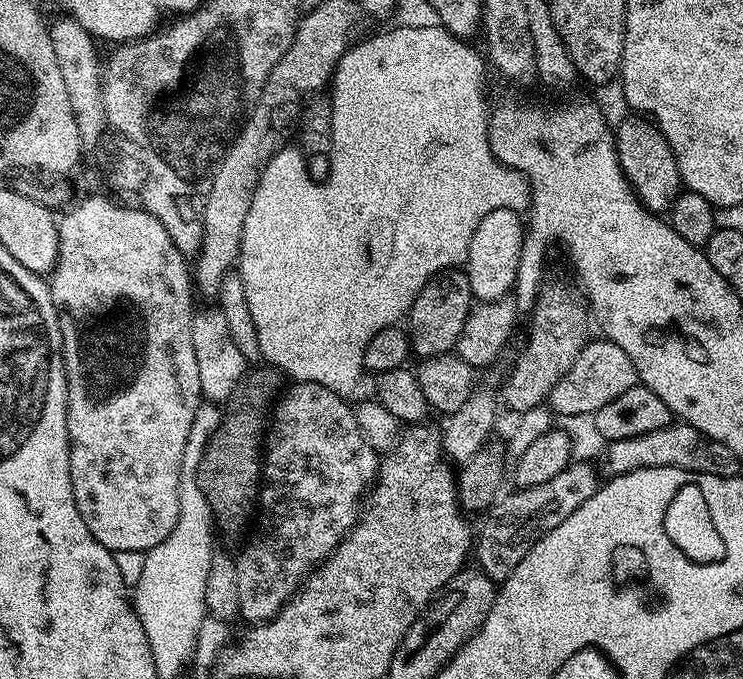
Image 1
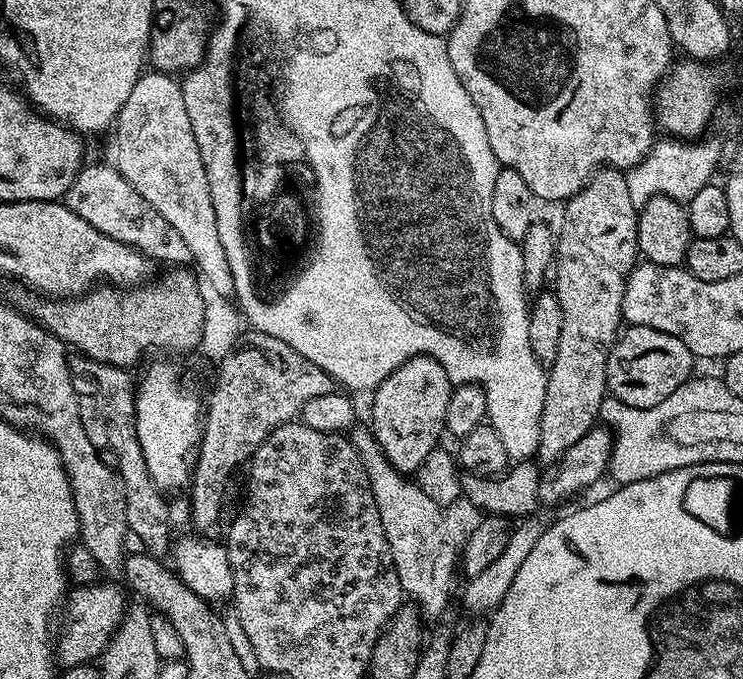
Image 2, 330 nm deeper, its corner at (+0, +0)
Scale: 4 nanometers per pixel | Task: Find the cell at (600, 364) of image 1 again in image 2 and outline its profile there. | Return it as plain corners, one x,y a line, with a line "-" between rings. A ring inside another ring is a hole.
650,326
625,327
612,347
606,366
608,392
611,399
621,400
626,406
658,406
658,402
670,398
678,386
693,379
692,363
692,351
684,343
678,342
674,334
662,334
662,330
654,330

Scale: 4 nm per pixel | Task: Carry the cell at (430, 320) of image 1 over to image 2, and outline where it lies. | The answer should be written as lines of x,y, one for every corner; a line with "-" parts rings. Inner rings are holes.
415,356
410,358
398,370
390,373
382,383
371,393
372,424
370,431
382,454
394,466
394,470
403,474
414,474
426,462
426,454
434,450
441,443
440,435
445,435
444,419
446,418
446,402
450,402
450,394
454,390
452,379
442,370
442,366
429,356

